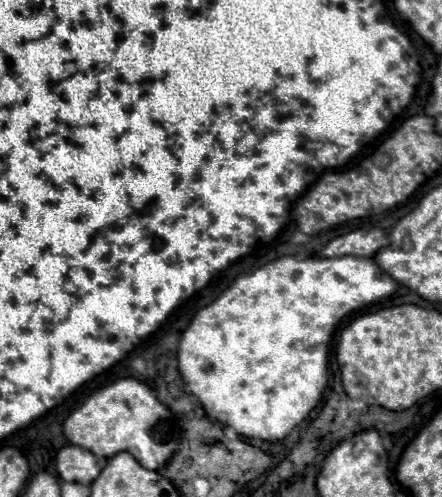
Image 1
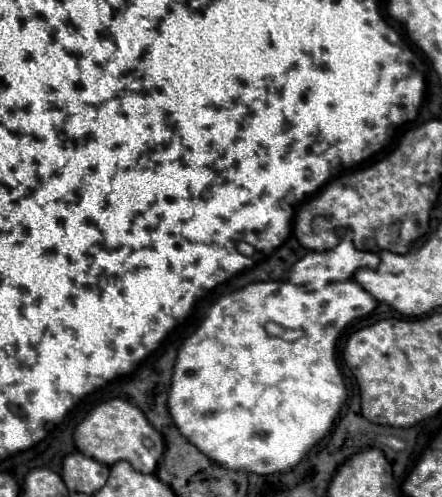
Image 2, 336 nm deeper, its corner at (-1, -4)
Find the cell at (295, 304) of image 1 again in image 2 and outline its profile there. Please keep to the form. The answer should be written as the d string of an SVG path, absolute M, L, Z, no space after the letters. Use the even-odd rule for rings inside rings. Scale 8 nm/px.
M353 280L333 282L315 292L303 292L289 282L253 282L219 298L177 354L167 400L173 424L205 456L229 470L267 476L295 468L325 438L347 400L347 388L335 362L337 338L349 322L367 316L375 306L373 296ZM267 322L283 328L311 328L311 336L295 342L271 338L265 332Z

